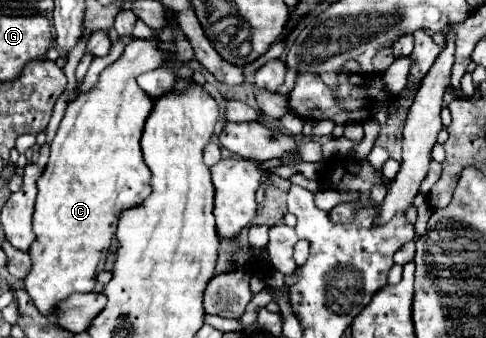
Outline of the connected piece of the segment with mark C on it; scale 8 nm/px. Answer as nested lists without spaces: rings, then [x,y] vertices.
[[[168,18],[168,26],[174,30],[176,50],[168,54],[158,48],[160,30],[150,38],[132,40],[124,54],[102,70],[98,82],[68,104],[56,138],[50,144],[50,160],[38,180],[34,212],[36,242],[28,252],[32,270],[24,284],[36,308],[52,322],[56,322],[56,314],[52,312],[56,304],[70,294],[90,292],[94,288],[96,276],[104,270],[120,214],[140,206],[152,192],[150,170],[140,150],[140,136],[154,108],[154,98],[138,86],[136,76],[162,68],[166,62],[188,64],[194,58],[192,46],[178,28],[176,18]]]

